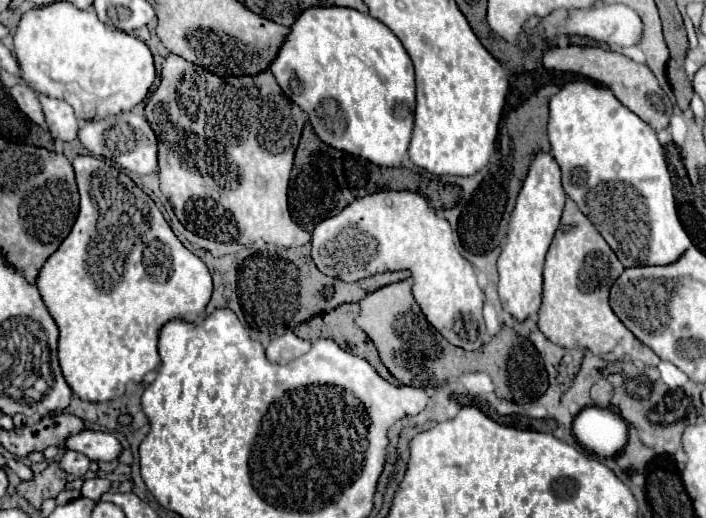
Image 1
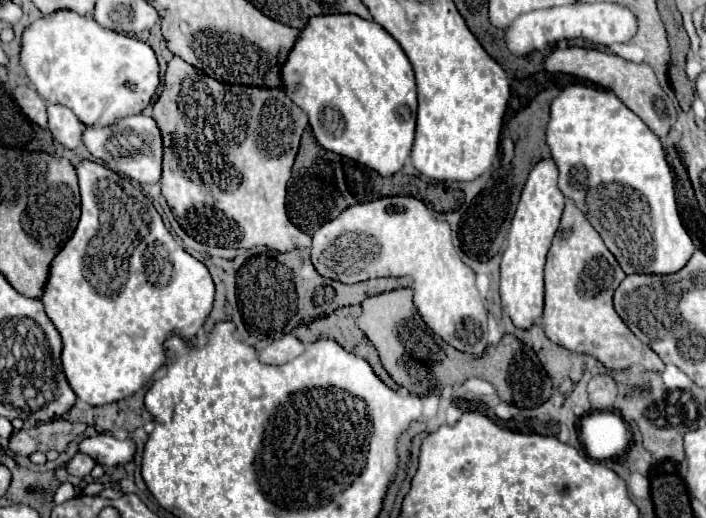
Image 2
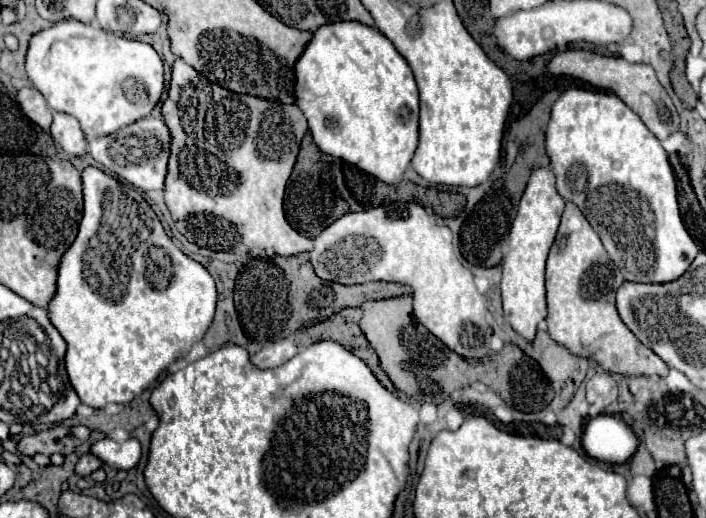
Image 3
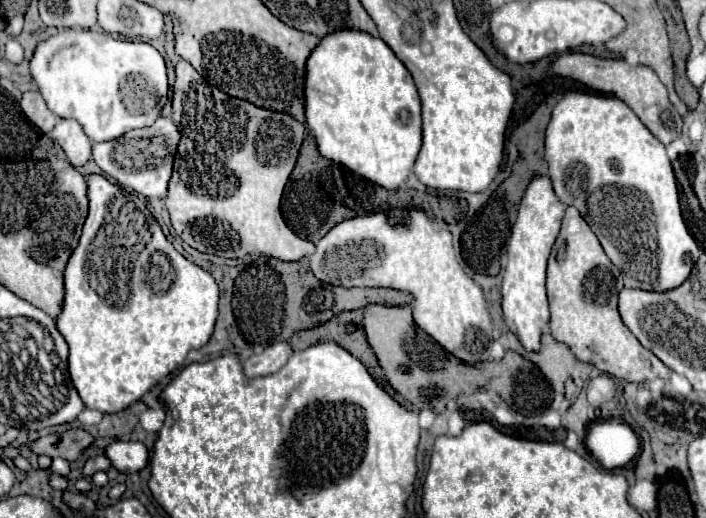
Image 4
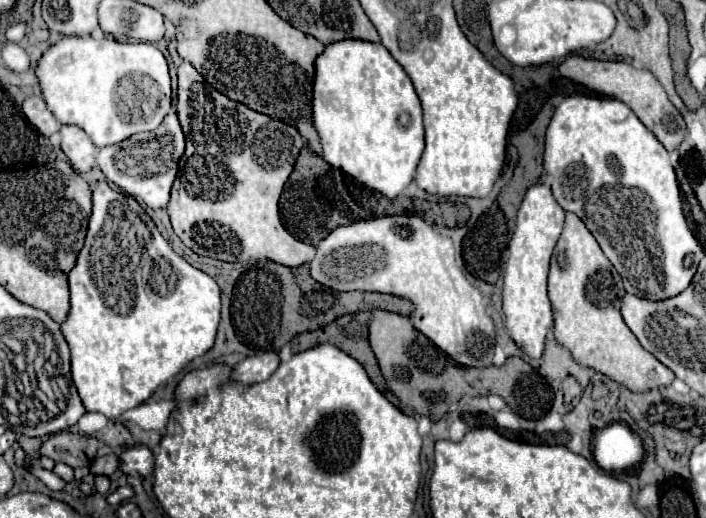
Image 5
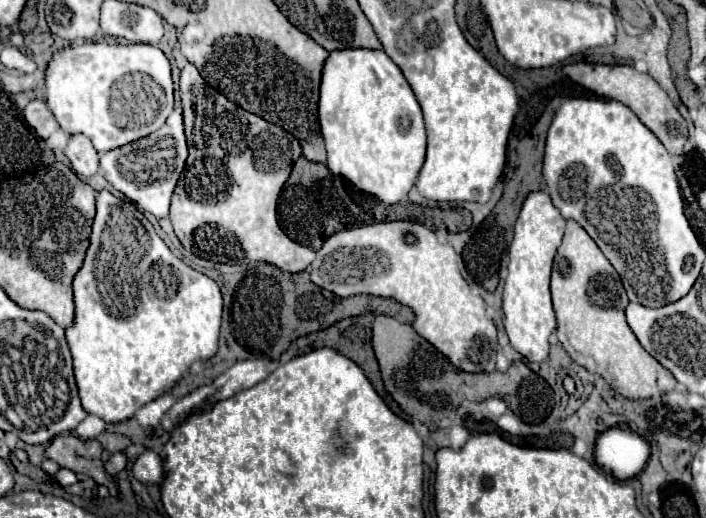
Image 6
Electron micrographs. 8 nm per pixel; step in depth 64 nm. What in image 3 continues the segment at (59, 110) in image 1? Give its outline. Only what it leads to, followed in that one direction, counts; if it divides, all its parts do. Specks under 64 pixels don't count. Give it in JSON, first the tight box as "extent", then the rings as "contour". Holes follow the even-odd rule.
{"extent":[50,112,86,156],"contour":[[[54,112],[50,134],[54,142],[58,142],[62,150],[70,156],[80,156],[86,152],[86,136],[80,128],[80,122],[74,116],[64,112]]]}

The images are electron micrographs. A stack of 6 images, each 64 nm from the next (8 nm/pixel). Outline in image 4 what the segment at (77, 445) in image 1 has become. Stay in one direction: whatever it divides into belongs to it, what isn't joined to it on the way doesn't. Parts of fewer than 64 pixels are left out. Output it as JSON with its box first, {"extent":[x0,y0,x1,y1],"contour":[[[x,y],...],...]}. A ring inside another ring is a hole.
{"extent":[104,440,148,474],"contour":[[[112,440],[106,448],[104,454],[110,458],[112,466],[124,474],[130,472],[138,472],[146,466],[148,462],[148,450],[142,442],[134,442],[134,440]]]}

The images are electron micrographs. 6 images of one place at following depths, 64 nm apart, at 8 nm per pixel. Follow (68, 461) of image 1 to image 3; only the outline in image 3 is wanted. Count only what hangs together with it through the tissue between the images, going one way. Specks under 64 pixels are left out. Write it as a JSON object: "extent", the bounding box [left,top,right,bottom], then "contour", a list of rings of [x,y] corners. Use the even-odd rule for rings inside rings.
{"extent":[74,454,102,476],"contour":[[[84,454],[84,456],[80,456],[78,458],[78,462],[76,462],[76,466],[74,466],[74,472],[78,474],[78,476],[90,476],[96,468],[100,468],[102,466],[102,462],[100,462],[100,458],[96,458],[96,456],[92,456],[92,454]]]}

